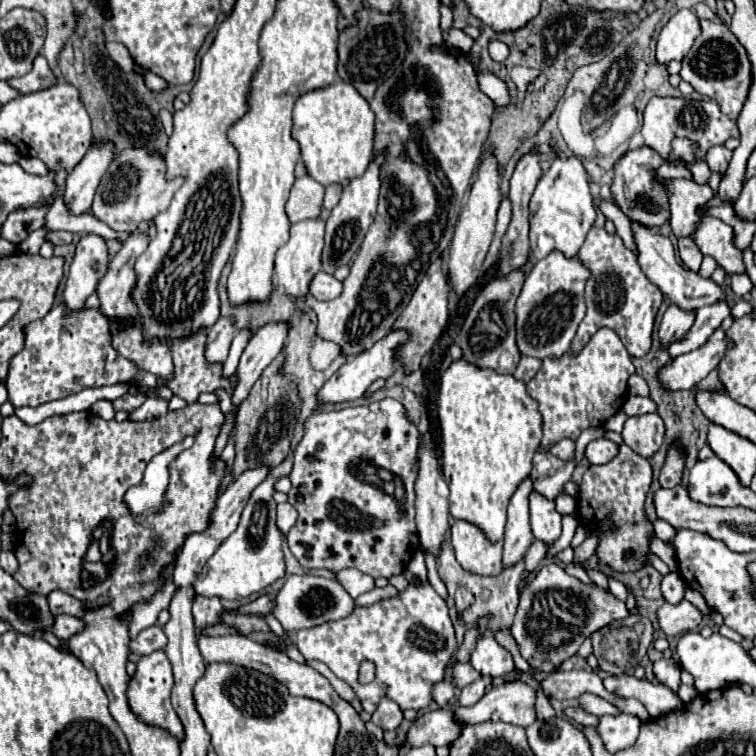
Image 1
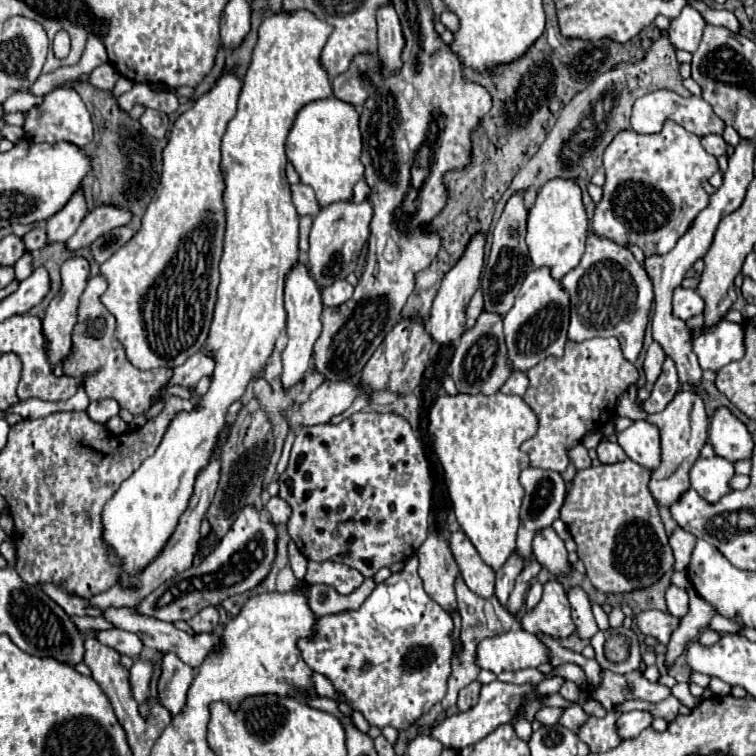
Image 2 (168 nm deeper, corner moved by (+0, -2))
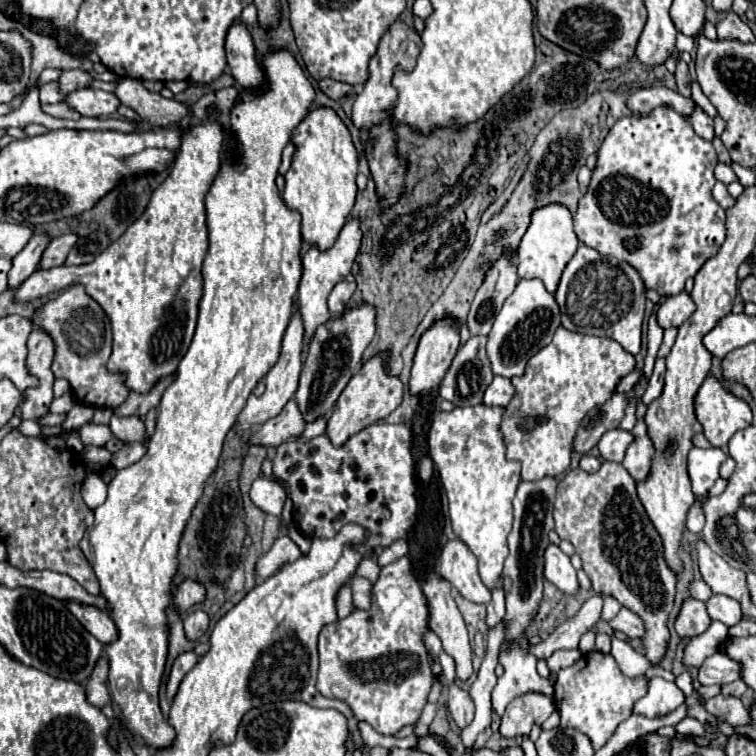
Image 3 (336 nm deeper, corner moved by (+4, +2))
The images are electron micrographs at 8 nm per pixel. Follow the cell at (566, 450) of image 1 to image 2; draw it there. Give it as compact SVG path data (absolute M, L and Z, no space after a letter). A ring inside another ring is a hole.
M578 443L576 447L572 447L568 451L568 457L570 457L570 463L576 467L576 469L588 469L592 465L590 457L588 457L588 451L582 443Z

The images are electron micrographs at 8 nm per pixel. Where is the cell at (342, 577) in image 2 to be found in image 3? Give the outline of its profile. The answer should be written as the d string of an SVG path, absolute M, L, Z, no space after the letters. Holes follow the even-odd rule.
M344 585L344 587L340 589L340 595L338 595L338 599L336 599L336 607L338 607L338 619L344 619L344 617L348 617L348 615L354 611L350 585Z

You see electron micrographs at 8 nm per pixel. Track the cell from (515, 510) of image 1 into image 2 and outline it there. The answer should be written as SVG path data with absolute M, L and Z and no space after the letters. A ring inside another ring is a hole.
M516 551L512 553L512 557L504 563L504 567L500 571L496 571L496 597L500 603L508 601L510 591L514 589L514 581L518 577L518 573L524 569L524 563L520 563L520 559L516 559Z

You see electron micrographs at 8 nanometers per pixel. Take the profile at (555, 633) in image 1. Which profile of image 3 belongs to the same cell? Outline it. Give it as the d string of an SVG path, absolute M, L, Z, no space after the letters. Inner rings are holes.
M604 597L603 609L601 613L601 618L605 621L610 621L618 611L620 611L620 603L616 601L616 599L612 599L612 597Z

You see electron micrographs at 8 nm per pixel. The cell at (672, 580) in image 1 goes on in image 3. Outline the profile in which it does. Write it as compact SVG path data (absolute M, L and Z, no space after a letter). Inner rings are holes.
M686 599L674 627L680 637L696 637L704 633L710 627L710 623L712 619L708 617L706 605L698 599Z

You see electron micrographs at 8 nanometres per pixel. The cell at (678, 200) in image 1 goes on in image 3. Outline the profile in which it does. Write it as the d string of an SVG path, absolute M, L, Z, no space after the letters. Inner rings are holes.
M718 163L718 165L716 165L716 169L718 169L716 177L718 177L718 181L722 181L724 185L728 185L728 183L732 183L732 181L738 181L738 177L736 177L736 173L734 173L734 169L732 169L732 167Z

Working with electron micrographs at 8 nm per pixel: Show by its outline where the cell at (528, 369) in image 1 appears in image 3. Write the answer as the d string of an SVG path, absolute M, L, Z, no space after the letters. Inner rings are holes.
M494 377L494 381L488 385L482 403L488 407L506 407L514 395L514 387L504 377Z

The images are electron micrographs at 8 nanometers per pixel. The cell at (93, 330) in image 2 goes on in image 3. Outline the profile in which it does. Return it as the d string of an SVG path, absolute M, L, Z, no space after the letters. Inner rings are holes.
M70 285L62 291L62 295L46 301L40 309L34 309L30 321L34 329L52 335L52 341L56 345L52 373L54 377L62 377L70 383L76 403L94 405L96 409L114 409L126 401L128 389L124 387L120 375L114 375L106 369L106 361L112 351L110 321L102 307L84 291L82 285Z

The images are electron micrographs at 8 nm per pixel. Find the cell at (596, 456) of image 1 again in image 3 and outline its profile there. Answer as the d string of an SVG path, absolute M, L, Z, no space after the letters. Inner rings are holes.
M610 429L602 435L598 449L600 449L600 455L608 461L622 461L624 453L632 441L634 441L634 435L630 431Z

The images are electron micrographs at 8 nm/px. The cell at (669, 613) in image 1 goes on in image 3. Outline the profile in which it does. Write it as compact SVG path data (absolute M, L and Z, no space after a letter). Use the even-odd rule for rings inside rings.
M622 607L619 613L610 621L610 627L614 631L626 633L629 638L640 638L644 633L642 619L626 607Z

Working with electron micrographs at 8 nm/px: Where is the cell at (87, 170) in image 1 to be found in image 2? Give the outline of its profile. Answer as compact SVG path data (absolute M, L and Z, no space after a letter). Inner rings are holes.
M78 189L72 199L56 213L52 215L52 219L46 221L46 233L48 233L48 243L54 243L54 241L66 241L70 239L78 225L82 223L84 215L86 215L86 197L84 197L84 191Z

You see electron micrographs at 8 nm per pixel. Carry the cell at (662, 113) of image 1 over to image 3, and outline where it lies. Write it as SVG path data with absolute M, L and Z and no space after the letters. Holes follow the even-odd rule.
M652 87L652 89L638 89L634 93L628 95L626 99L626 107L632 113L648 113L658 105L668 105L674 111L682 113L682 115L690 115L694 109L694 101L672 91L666 87Z

